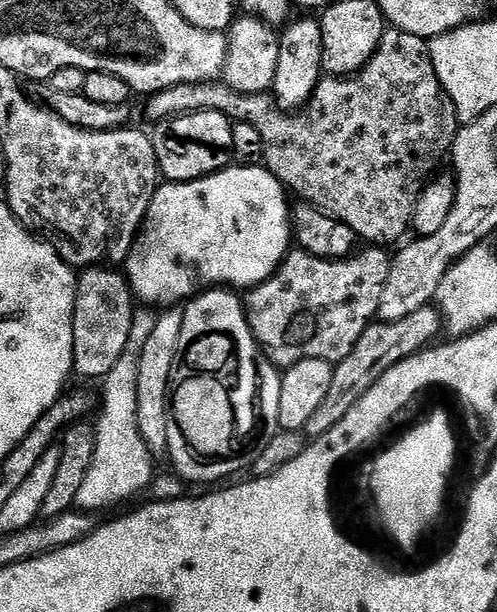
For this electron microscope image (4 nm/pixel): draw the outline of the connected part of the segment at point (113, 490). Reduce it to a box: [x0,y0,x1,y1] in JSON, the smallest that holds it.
[75,357,154,511]

